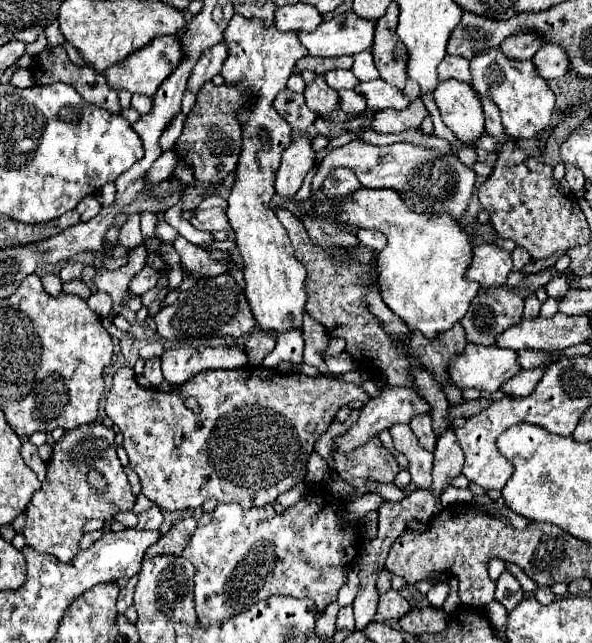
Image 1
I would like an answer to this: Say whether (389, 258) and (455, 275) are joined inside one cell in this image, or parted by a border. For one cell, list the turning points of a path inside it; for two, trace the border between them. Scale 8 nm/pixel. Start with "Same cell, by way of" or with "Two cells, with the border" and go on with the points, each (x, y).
Same cell, by way of (422, 275)

